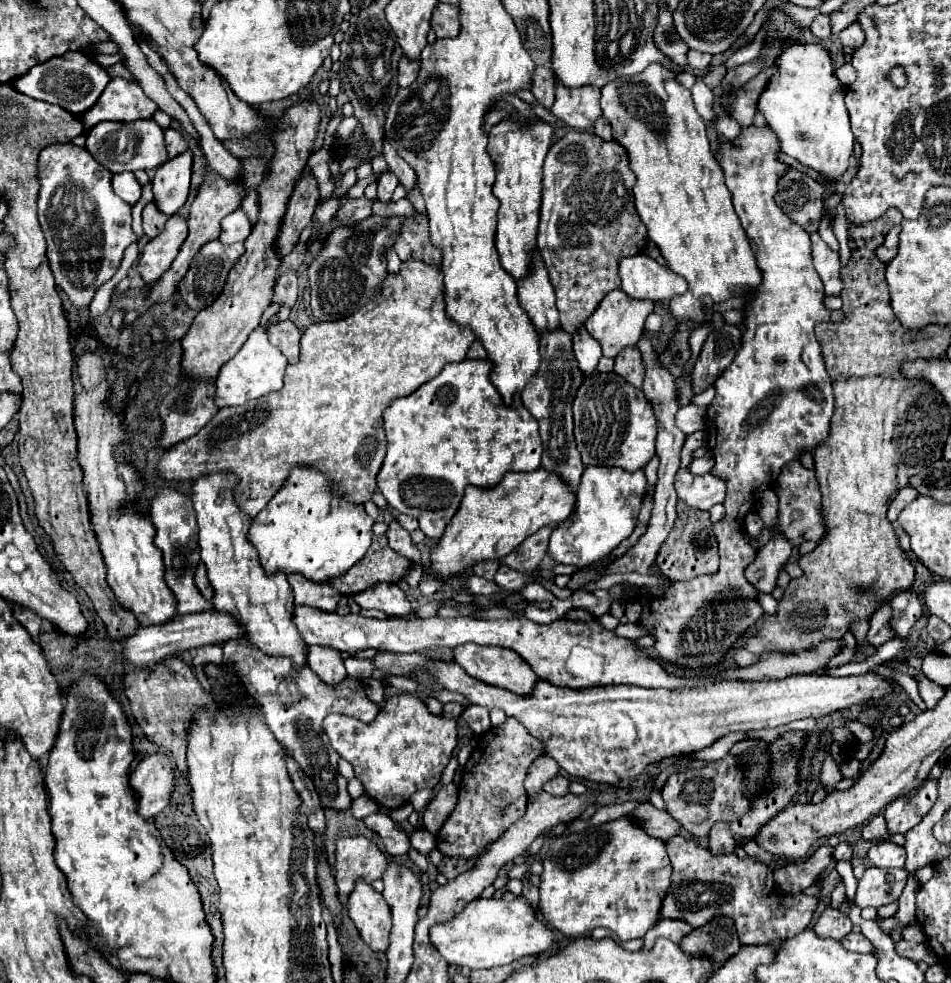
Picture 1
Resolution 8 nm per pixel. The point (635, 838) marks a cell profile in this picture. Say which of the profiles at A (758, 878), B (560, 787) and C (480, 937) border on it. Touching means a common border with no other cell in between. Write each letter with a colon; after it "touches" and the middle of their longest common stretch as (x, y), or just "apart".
A: touches (669, 879)
B: apart
C: touches (548, 925)

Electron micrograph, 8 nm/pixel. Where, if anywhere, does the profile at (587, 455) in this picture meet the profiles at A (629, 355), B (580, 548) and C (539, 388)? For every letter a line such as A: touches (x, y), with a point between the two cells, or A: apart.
A: touches (626, 381)
B: touches (615, 467)
C: touches (573, 423)

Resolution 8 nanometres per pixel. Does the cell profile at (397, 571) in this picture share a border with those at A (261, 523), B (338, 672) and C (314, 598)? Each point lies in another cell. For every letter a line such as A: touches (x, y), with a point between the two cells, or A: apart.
A: touches (356, 563)
B: apart
C: touches (336, 589)

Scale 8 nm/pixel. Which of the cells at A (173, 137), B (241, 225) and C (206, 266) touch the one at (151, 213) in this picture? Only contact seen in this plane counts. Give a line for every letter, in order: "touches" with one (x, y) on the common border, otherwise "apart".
A: apart
B: apart
C: apart

